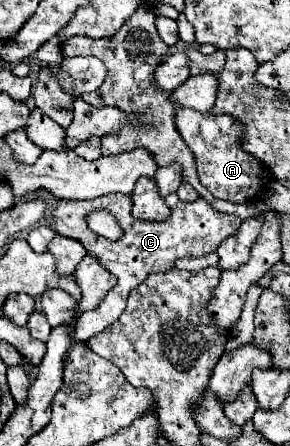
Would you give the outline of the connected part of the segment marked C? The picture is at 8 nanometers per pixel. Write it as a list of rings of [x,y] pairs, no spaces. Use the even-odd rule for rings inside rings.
[[[117,193],[107,194],[103,196],[103,200],[61,200],[53,212],[57,234],[81,242],[87,248],[87,252],[95,256],[101,266],[105,266],[105,270],[117,276],[117,284],[109,290],[109,294],[101,300],[101,304],[95,310],[83,312],[77,318],[73,336],[79,342],[85,342],[95,334],[103,332],[107,326],[111,326],[125,310],[127,294],[135,286],[139,286],[149,274],[173,268],[173,262],[177,258],[203,256],[215,252],[217,246],[231,234],[235,234],[235,230],[241,226],[241,220],[237,216],[215,212],[203,198],[191,204],[179,202],[177,208],[171,210],[171,216],[165,222],[137,222],[133,220],[131,209],[131,196]],[[95,210],[105,210],[117,218],[119,226],[123,228],[123,236],[119,240],[108,240],[98,236],[87,226],[87,214]]]

